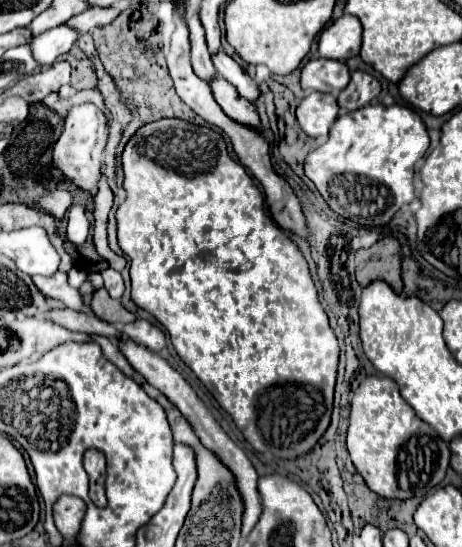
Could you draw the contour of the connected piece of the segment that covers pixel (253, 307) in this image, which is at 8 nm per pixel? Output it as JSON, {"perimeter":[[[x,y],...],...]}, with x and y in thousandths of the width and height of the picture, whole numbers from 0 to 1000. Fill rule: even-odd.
{"perimeter":[[[346,216],[329,227],[312,227],[277,256],[264,278],[268,311],[268,347],[273,366],[251,388],[255,450],[281,472],[281,508],[286,508],[286,548],[299,563],[325,570],[368,611],[368,622],[407,673],[433,691],[433,698],[455,713],[472,739],[502,761],[506,775],[519,782],[528,801],[558,826],[584,826],[597,837],[641,837],[662,830],[688,801],[706,790],[719,757],[723,706],[727,706],[727,669],[732,669],[732,622],[710,592],[710,578],[688,552],[684,523],[671,508],[667,483],[649,464],[645,450],[610,424],[593,402],[580,395],[571,377],[571,358],[545,325],[532,318],[528,303],[506,296],[489,274],[485,252],[450,230],[424,230],[403,219]]]}

